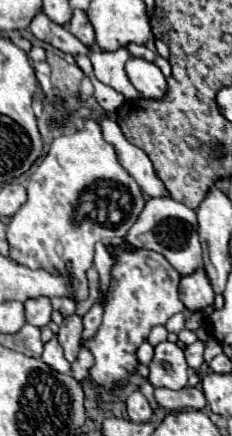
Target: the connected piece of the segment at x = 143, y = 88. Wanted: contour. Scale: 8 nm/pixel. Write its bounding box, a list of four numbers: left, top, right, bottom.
[125,58,167,98]

